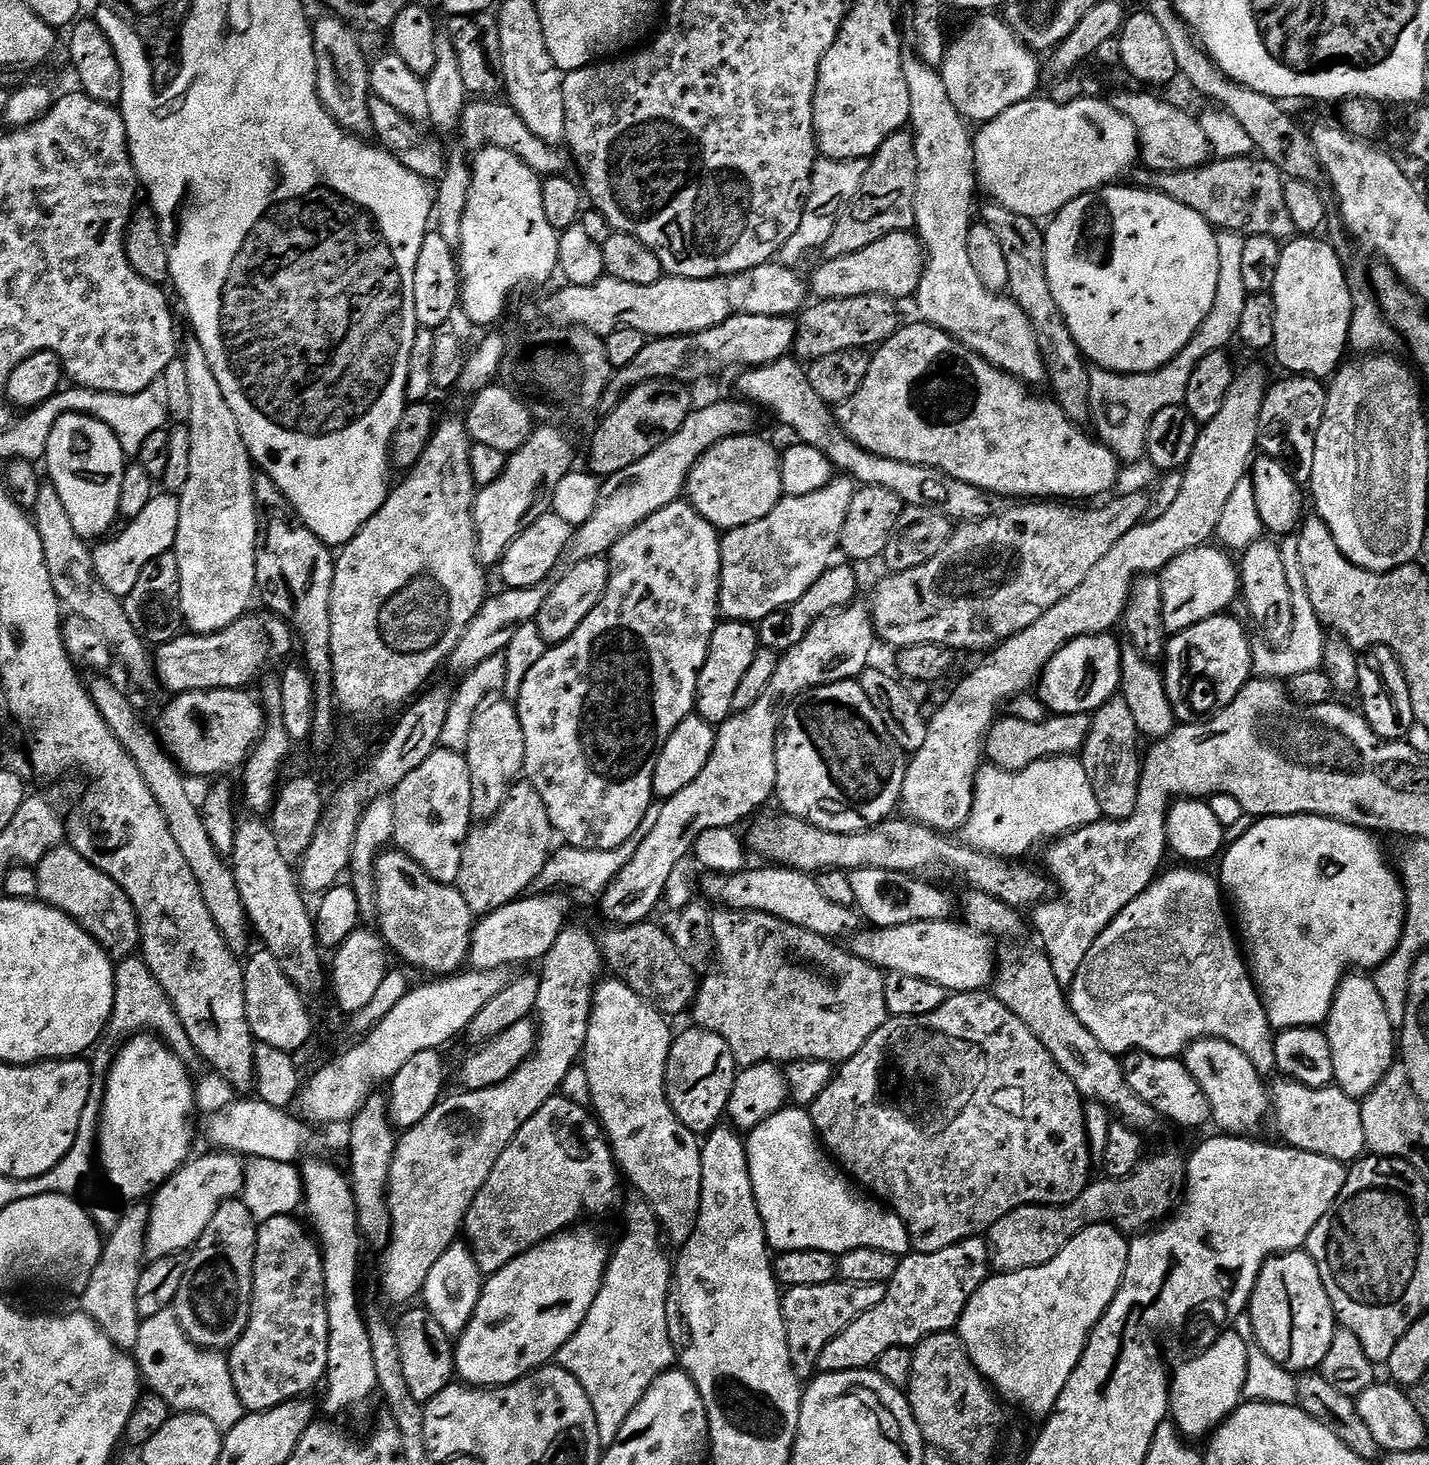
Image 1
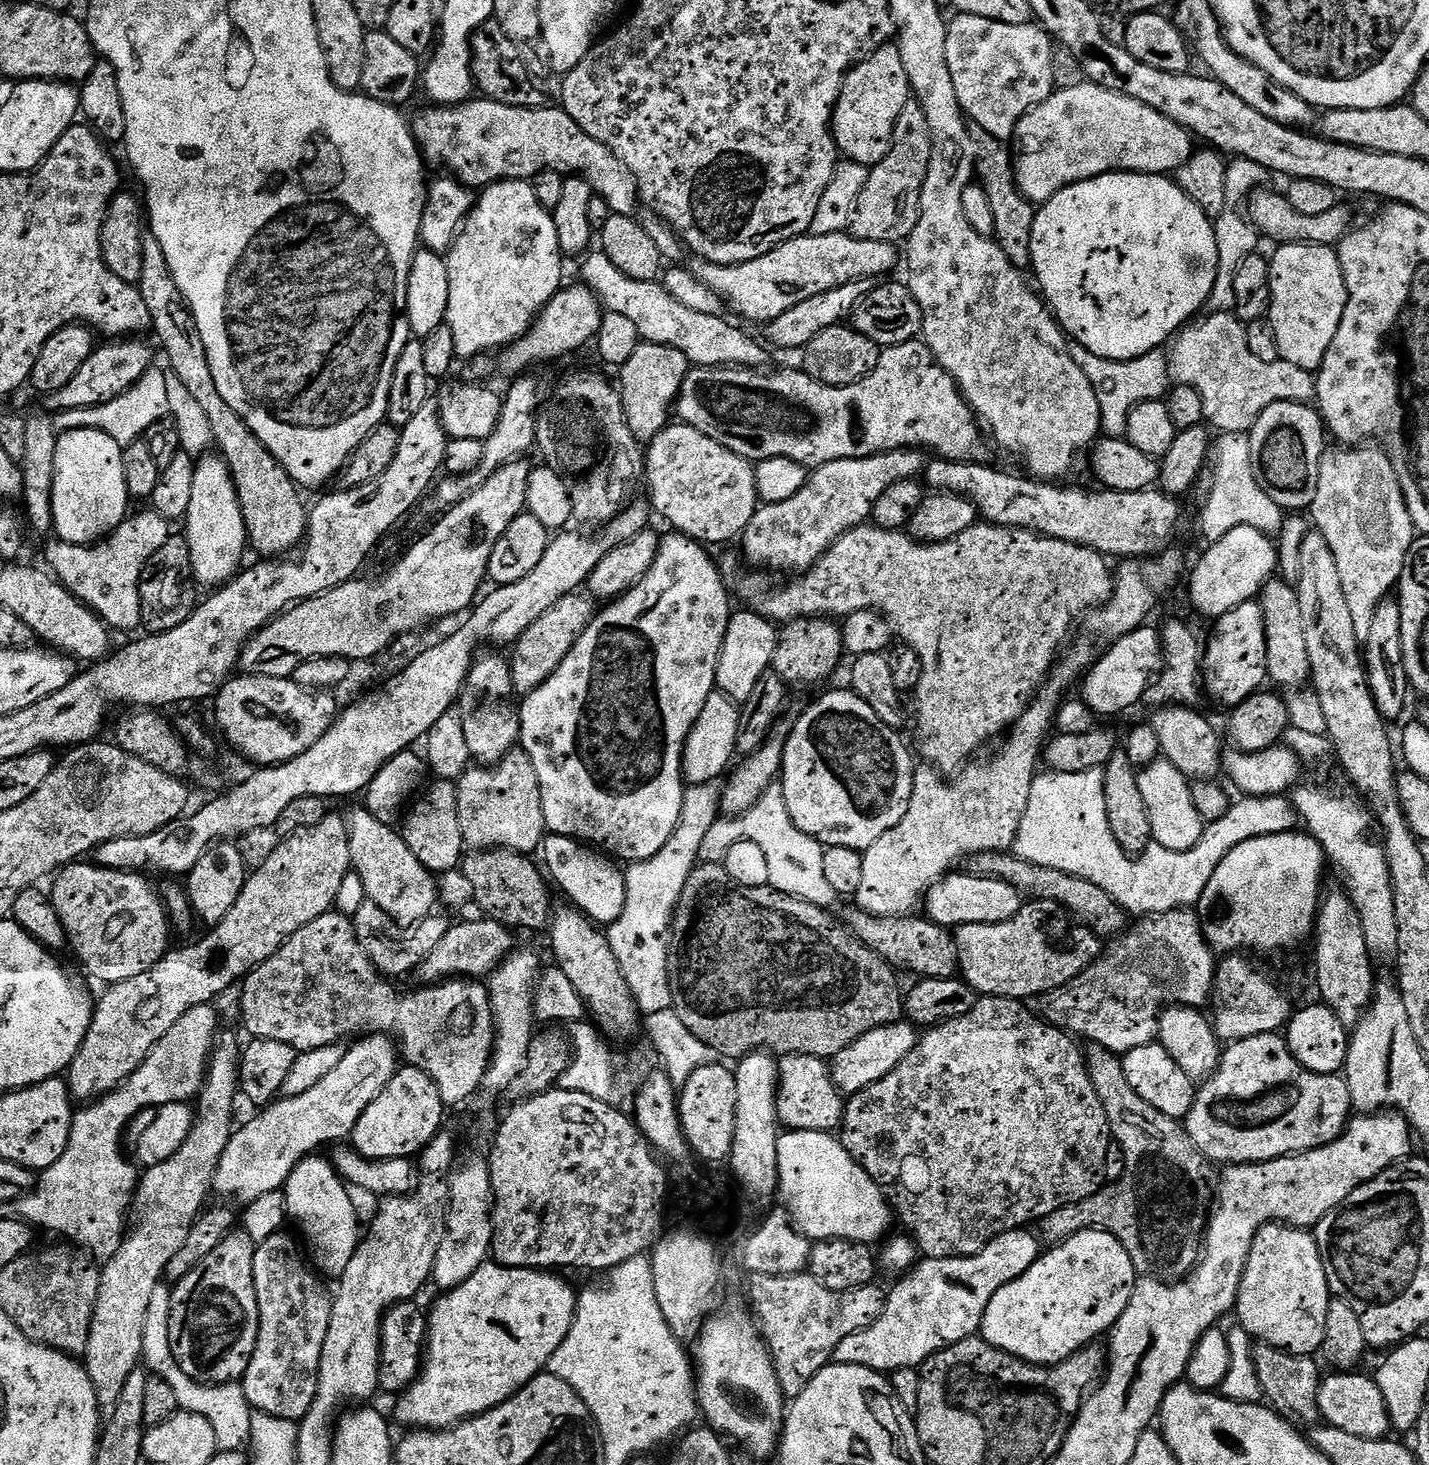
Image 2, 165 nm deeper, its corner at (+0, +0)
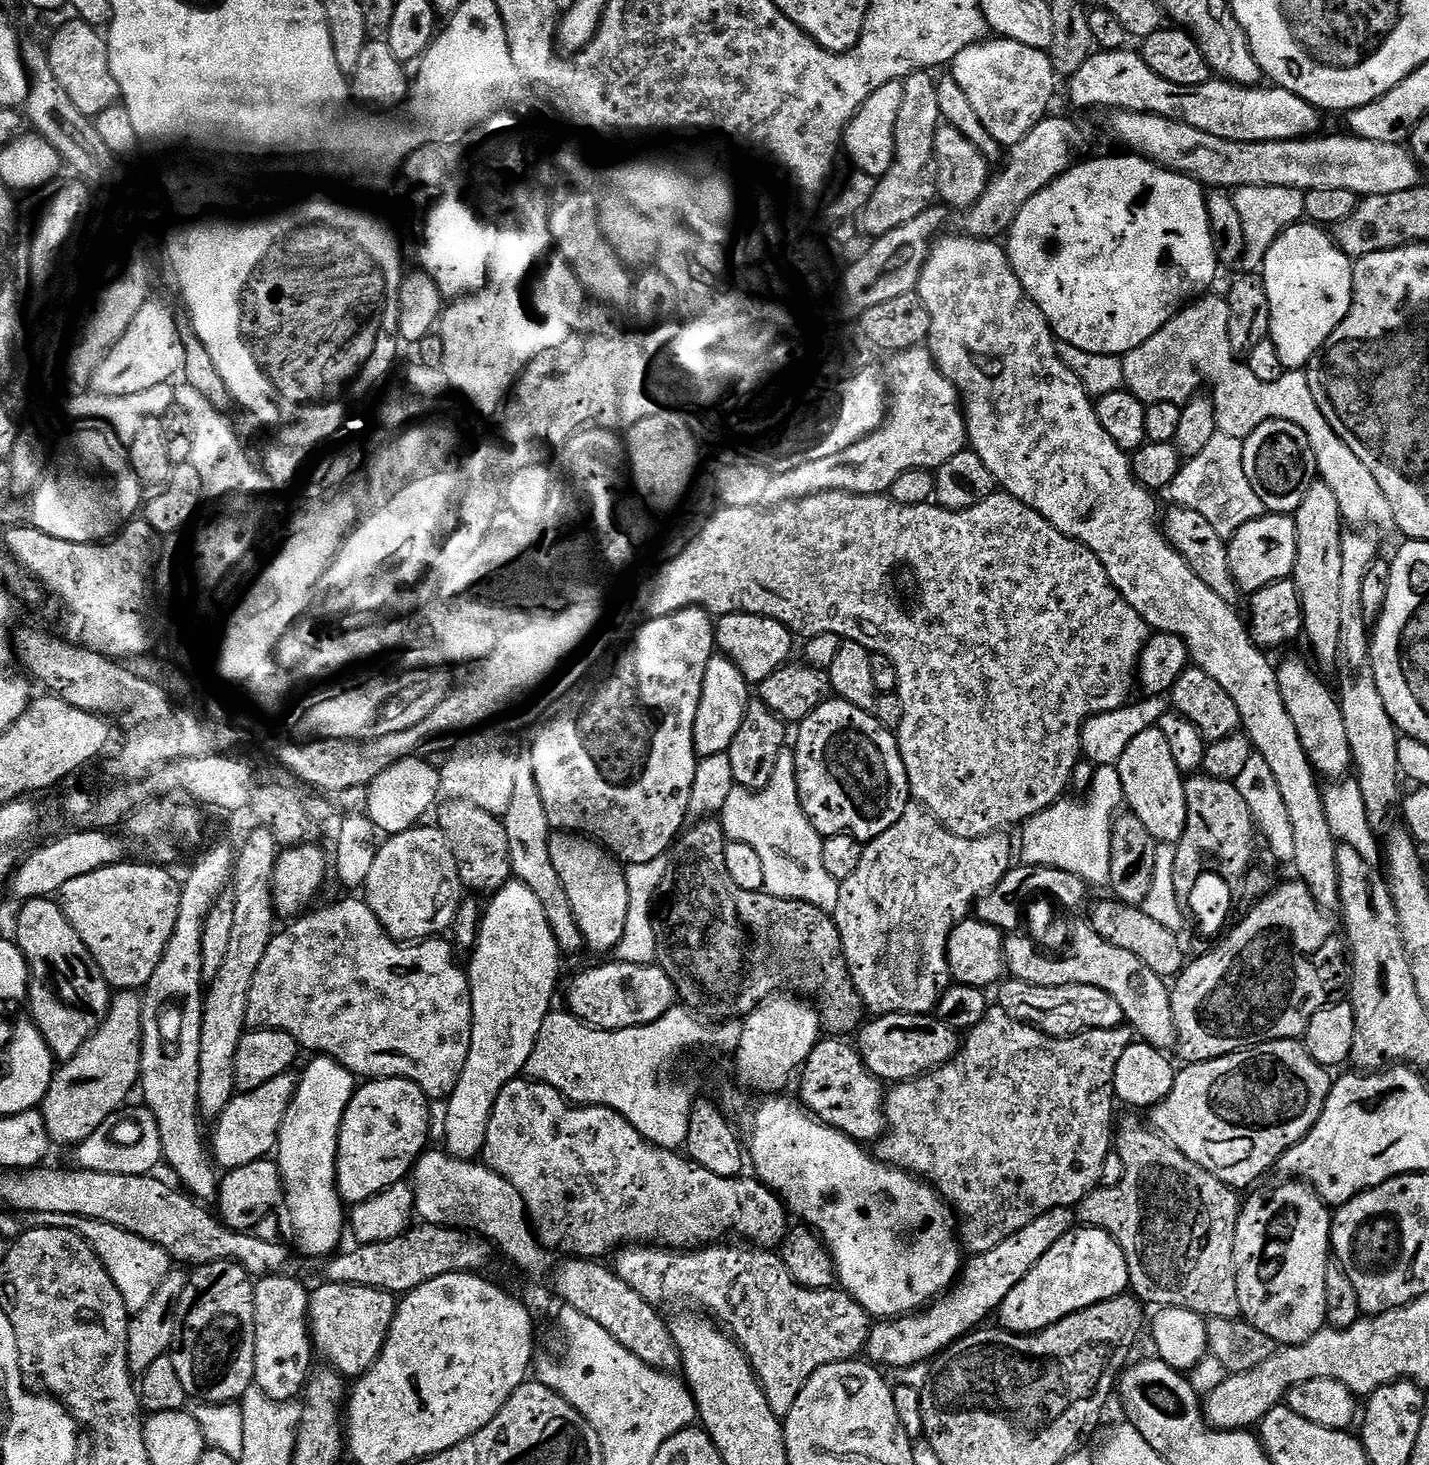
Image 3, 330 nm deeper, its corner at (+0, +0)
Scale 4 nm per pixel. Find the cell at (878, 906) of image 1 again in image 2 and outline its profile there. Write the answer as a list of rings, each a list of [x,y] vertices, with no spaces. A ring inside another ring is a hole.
[[[949,874],[939,880],[926,893],[922,901],[923,911],[928,911],[925,912],[927,919],[935,924],[940,924],[949,930],[961,924],[993,924],[994,922],[1006,922],[1022,911],[1022,904],[1020,904],[1022,896],[1014,886],[985,876],[956,875]]]

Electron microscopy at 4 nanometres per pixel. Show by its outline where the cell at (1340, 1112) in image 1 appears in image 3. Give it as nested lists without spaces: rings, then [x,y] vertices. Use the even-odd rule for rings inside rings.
[[[1272,1040],[1269,1044],[1260,1044],[1256,1048],[1235,1052],[1217,1060],[1181,1067],[1176,1073],[1174,1090],[1170,1090],[1170,1094],[1162,1103],[1151,1109],[1150,1116],[1152,1116],[1152,1121],[1150,1121],[1150,1124],[1155,1131],[1159,1132],[1164,1139],[1174,1145],[1179,1152],[1186,1154],[1186,1158],[1190,1158],[1190,1162],[1202,1166],[1202,1170],[1214,1174],[1214,1178],[1218,1178],[1223,1184],[1229,1184],[1230,1187],[1237,1190],[1245,1190],[1244,1188],[1248,1187],[1248,1189],[1251,1189],[1253,1187],[1251,1184],[1263,1172],[1270,1171],[1275,1164],[1277,1167],[1278,1161],[1283,1157],[1284,1153],[1289,1152],[1294,1145],[1299,1144],[1308,1135],[1310,1129],[1316,1125],[1334,1083],[1333,1077],[1330,1078],[1328,1076],[1331,1076],[1329,1069],[1323,1068],[1318,1062],[1314,1062],[1314,1058],[1310,1058],[1310,1054],[1304,1049],[1304,1045],[1300,1040]]]

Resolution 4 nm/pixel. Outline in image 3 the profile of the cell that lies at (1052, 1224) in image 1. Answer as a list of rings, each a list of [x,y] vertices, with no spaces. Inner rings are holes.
[[[1124,1124],[1120,1128],[1119,1125],[1118,1152],[1119,1148],[1120,1156],[1124,1159],[1124,1168],[1128,1171],[1124,1176],[1124,1181],[1117,1188],[1101,1186],[1095,1192],[1091,1192],[1088,1195],[1088,1199],[1082,1200],[1079,1204],[1075,1205],[1075,1219],[1081,1225],[1090,1228],[1101,1228],[1102,1231],[1110,1233],[1118,1242],[1122,1254],[1126,1254],[1128,1282],[1131,1291],[1145,1305],[1151,1306],[1151,1304],[1156,1304],[1155,1306],[1160,1308],[1185,1308],[1186,1310],[1194,1310],[1205,1318],[1217,1316],[1218,1318],[1230,1318],[1231,1320],[1237,1319],[1240,1316],[1240,1303],[1238,1302],[1238,1282],[1236,1281],[1236,1263],[1234,1262],[1234,1234],[1236,1233],[1240,1209],[1242,1207],[1241,1193],[1237,1189],[1230,1187],[1229,1184],[1223,1184],[1218,1178],[1214,1178],[1214,1174],[1202,1170],[1202,1166],[1190,1162],[1190,1158],[1186,1158],[1186,1154],[1179,1152],[1174,1145],[1151,1127],[1145,1126],[1143,1128],[1140,1124]]]

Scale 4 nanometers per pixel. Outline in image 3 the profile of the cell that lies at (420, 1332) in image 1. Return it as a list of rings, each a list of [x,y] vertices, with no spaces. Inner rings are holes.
[[[324,1282],[317,1292],[311,1293],[308,1301],[308,1322],[319,1359],[321,1356],[345,1378],[368,1375],[388,1341],[397,1307],[397,1297],[382,1289]]]

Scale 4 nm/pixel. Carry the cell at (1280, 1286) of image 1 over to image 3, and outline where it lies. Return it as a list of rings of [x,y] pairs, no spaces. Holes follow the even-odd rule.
[[[1295,1178],[1287,1182],[1289,1184],[1280,1184],[1269,1192],[1253,1191],[1253,1196],[1243,1201],[1234,1234],[1240,1316],[1280,1346],[1301,1344],[1325,1328],[1326,1274],[1332,1247],[1333,1213],[1329,1205],[1308,1184]]]

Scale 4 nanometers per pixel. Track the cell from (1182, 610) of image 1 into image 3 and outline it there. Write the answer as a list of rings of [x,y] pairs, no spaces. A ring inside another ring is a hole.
[[[1265,514],[1254,522],[1248,522],[1246,526],[1237,530],[1235,536],[1231,537],[1228,557],[1231,560],[1232,573],[1240,586],[1241,593],[1251,594],[1279,580],[1289,579],[1298,558],[1298,534],[1295,519],[1288,514]]]

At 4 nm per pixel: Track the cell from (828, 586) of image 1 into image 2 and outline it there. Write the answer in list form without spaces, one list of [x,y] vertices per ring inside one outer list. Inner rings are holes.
[[[832,618],[792,620],[779,629],[771,671],[784,679],[785,685],[812,688],[828,680],[836,672],[840,659],[845,659],[841,625]]]

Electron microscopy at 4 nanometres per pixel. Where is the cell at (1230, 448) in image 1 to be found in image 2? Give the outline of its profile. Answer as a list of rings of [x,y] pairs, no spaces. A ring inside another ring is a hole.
[[[1169,550],[1155,558],[1128,558],[1121,564],[1124,565],[1120,569],[1117,567],[1114,572],[1111,599],[1088,613],[1083,621],[1085,632],[1080,637],[1077,635],[1076,645],[1074,640],[1071,647],[1059,657],[1058,663],[1053,667],[1048,679],[1044,681],[1043,688],[1037,692],[1035,700],[1029,704],[1019,720],[1012,725],[1003,741],[1005,744],[1001,746],[1000,753],[989,764],[969,763],[959,775],[949,780],[931,766],[920,766],[924,768],[915,769],[910,806],[906,814],[902,814],[902,822],[886,830],[886,834],[882,834],[882,838],[878,838],[874,846],[863,851],[862,886],[858,886],[856,891],[855,907],[872,916],[911,916],[921,907],[926,893],[939,880],[949,875],[955,869],[952,867],[959,860],[967,861],[983,852],[1006,852],[1015,845],[1018,826],[1022,826],[1022,814],[1026,814],[1026,802],[1030,802],[1030,786],[1038,775],[1036,763],[1041,763],[1042,749],[1050,736],[1048,731],[1053,731],[1057,712],[1062,701],[1069,695],[1068,687],[1076,679],[1077,683],[1087,673],[1088,669],[1096,663],[1102,650],[1115,644],[1126,634],[1145,627],[1149,623],[1148,615],[1155,610],[1160,595],[1170,591],[1180,576],[1180,556],[1175,550]]]

